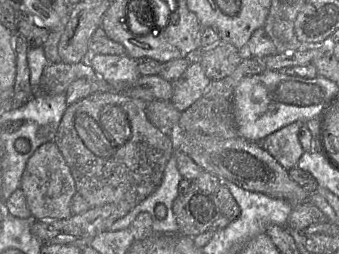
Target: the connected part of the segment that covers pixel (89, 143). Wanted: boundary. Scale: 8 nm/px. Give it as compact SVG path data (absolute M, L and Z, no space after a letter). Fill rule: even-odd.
M97 91L67 106L54 142L59 147L70 168L76 186L76 193L80 194L91 208L127 202L133 209L160 186L165 167L174 154L174 149L170 134L158 129L148 119L145 112L146 103L131 98L127 93ZM108 104L122 108L129 120L131 136L123 144L114 141L114 138L101 122L101 111Z

